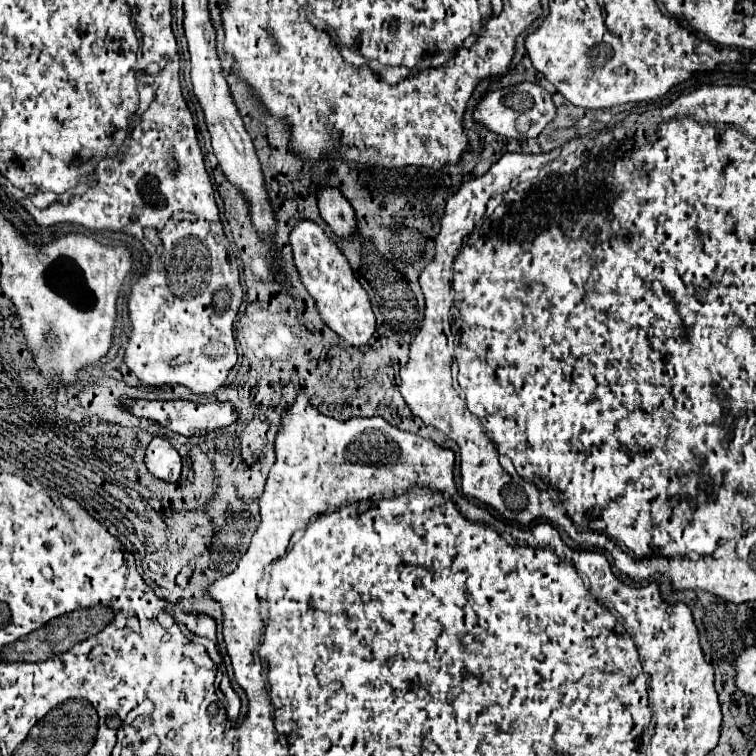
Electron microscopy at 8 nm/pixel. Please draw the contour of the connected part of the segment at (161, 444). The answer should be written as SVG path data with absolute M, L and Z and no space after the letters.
M154 437L146 451L146 467L148 471L164 481L178 481L180 477L180 455L164 437Z

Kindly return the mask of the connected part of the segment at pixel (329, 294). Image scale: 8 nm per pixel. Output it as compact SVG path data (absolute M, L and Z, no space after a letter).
M303 220L294 226L290 233L290 245L294 251L296 267L300 271L300 279L308 293L316 299L322 321L350 345L368 343L376 331L376 317L366 291L354 277L337 245L311 220Z

